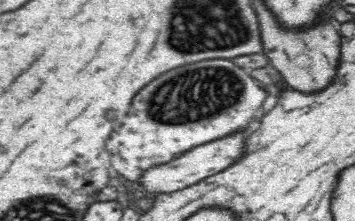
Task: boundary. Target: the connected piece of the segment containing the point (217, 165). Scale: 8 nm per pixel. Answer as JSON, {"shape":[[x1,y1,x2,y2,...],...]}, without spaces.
{"shape":[[237,133,237,135,229,135,225,139,217,139,213,143,205,143,205,145,195,147,193,151,187,151,185,155,181,155,169,163,156,164,157,167,150,167,141,174,138,183,143,185,144,192,148,191,149,193,173,193,173,191,191,187,202,179,215,175,215,173,219,173,238,162,237,159,243,153,243,143,245,143,245,133]]}

